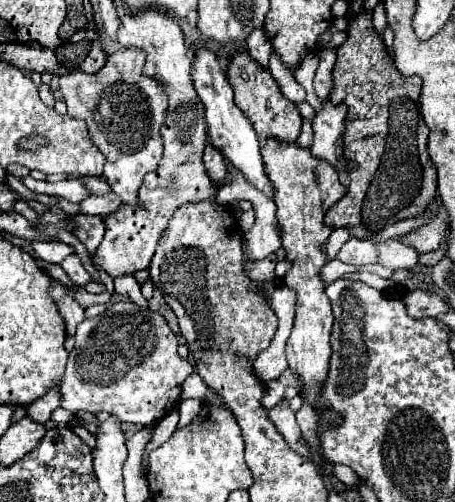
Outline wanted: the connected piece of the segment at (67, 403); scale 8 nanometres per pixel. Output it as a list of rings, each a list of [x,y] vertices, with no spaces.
[[[123,300],[105,310],[105,314],[97,318],[85,318],[77,326],[75,348],[69,354],[67,368],[61,380],[61,408],[77,414],[77,412],[109,412],[117,416],[121,422],[131,424],[155,424],[163,416],[167,416],[181,398],[181,382],[193,372],[193,364],[183,360],[177,354],[177,338],[167,326],[165,318],[157,312],[143,310],[137,304]]]

